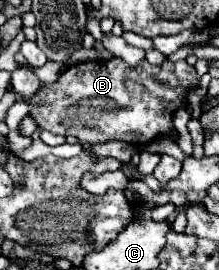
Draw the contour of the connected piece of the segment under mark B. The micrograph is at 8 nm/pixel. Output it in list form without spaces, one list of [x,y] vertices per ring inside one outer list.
[[[119,57],[111,61],[87,61],[77,63],[61,73],[61,77],[51,83],[43,85],[33,99],[27,103],[35,105],[33,117],[39,127],[57,133],[57,135],[75,135],[81,143],[105,143],[105,141],[127,141],[133,145],[145,145],[153,137],[161,135],[173,135],[175,125],[173,116],[175,111],[181,107],[187,107],[187,95],[199,87],[199,77],[195,73],[195,67],[191,67],[187,61],[163,61],[163,65],[151,65],[147,63],[147,71],[139,67],[129,67]]]

